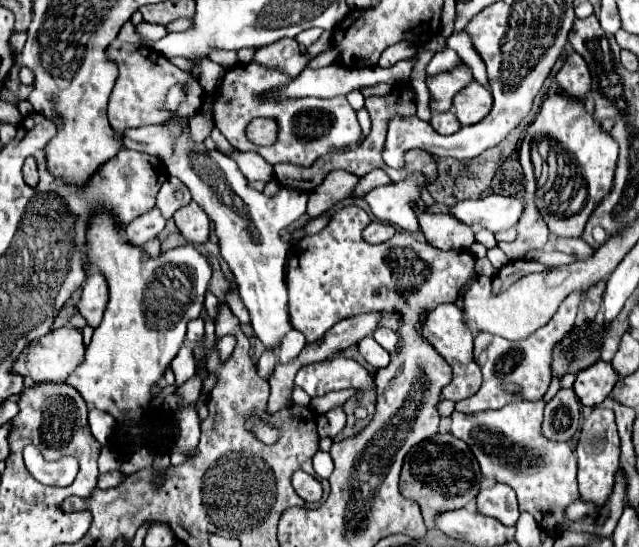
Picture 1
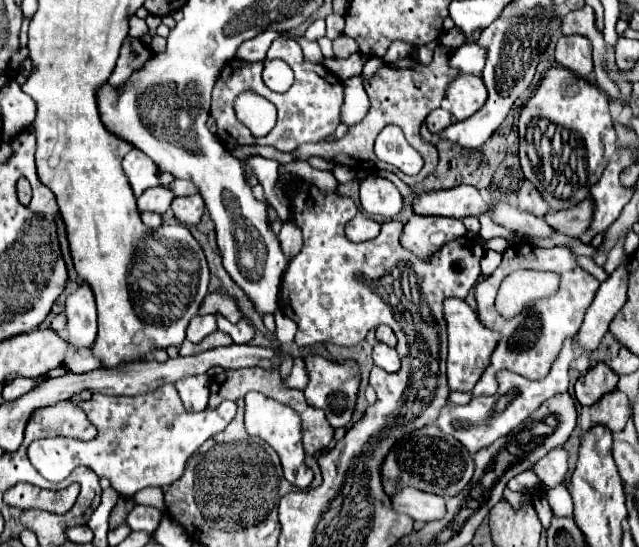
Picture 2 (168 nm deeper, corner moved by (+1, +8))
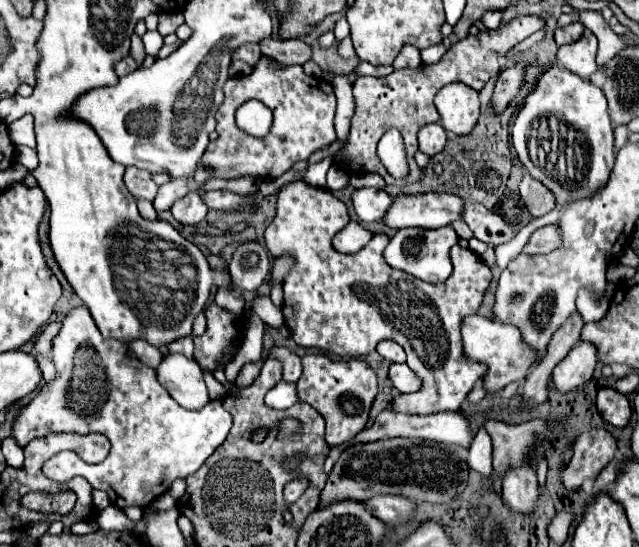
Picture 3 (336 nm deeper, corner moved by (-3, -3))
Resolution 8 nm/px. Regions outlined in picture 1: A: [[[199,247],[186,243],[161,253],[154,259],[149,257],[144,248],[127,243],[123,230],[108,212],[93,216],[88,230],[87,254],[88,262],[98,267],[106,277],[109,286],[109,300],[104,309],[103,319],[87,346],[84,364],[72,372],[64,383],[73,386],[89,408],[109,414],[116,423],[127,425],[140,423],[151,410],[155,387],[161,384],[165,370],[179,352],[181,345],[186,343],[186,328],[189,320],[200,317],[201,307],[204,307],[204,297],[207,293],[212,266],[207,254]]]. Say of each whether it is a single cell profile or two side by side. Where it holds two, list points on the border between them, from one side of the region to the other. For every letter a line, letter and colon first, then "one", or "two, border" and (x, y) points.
A: one

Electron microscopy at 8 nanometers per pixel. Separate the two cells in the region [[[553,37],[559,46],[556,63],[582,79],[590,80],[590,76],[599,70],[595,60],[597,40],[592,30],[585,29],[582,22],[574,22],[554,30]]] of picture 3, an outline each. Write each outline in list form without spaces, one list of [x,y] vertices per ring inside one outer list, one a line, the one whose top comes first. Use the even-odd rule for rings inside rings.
[[[582,22],[570,23],[566,27],[557,28],[553,32],[553,37],[558,46],[575,43],[577,38],[584,35],[585,27]]]
[[[585,29],[584,35],[575,43],[559,46],[557,51],[556,63],[582,79],[590,80],[590,76],[599,70],[595,60],[597,40],[592,30]]]

